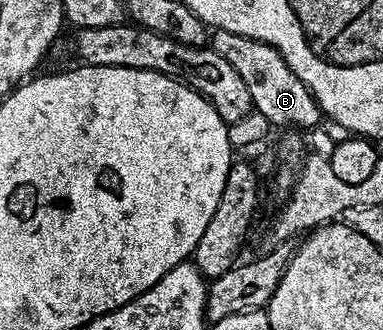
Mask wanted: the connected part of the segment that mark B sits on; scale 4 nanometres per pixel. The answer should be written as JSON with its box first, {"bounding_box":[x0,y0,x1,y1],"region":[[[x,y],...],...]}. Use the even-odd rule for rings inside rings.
{"bounding_box":[210,29,322,132],"region":[[[213,29],[210,34],[210,48],[214,52],[218,52],[218,56],[222,56],[226,60],[226,64],[230,64],[230,68],[234,68],[234,72],[238,72],[238,76],[242,76],[242,80],[246,80],[246,88],[250,88],[255,113],[257,115],[260,113],[270,125],[288,126],[284,128],[305,132],[304,130],[322,122],[320,106],[314,100],[310,88],[306,88],[306,84],[302,84],[302,80],[298,80],[298,76],[294,76],[294,72],[290,72],[284,57],[270,44],[259,42],[250,36],[238,36],[238,32]]]}

